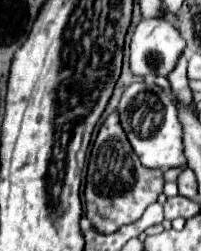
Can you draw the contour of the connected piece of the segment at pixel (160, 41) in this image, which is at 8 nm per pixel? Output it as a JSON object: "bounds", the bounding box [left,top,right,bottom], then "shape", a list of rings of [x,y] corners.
{"bounds":[130,18,184,76],"shape":[[[142,18],[130,42],[130,68],[138,76],[168,76],[184,46],[176,26],[162,18]]]}

